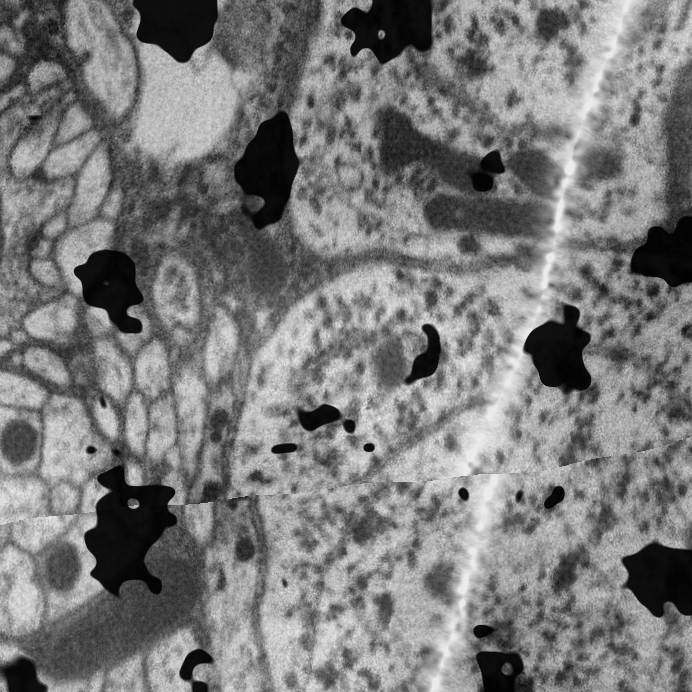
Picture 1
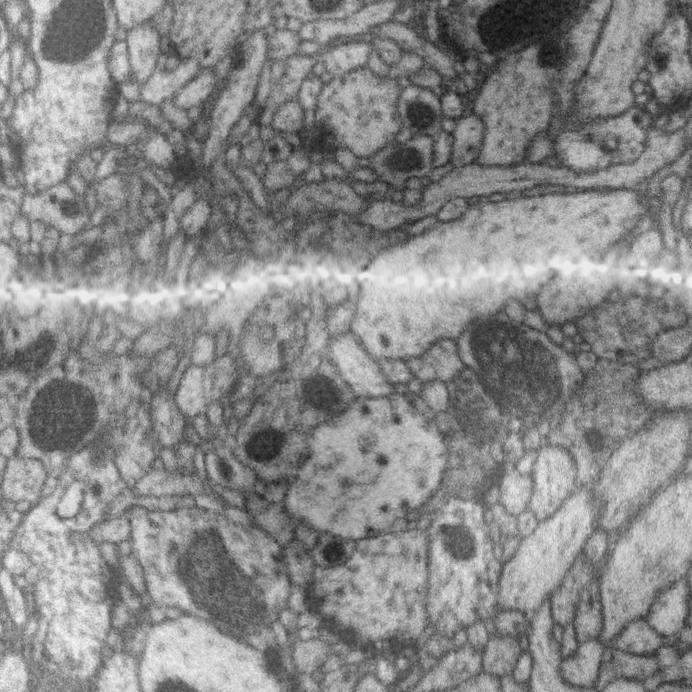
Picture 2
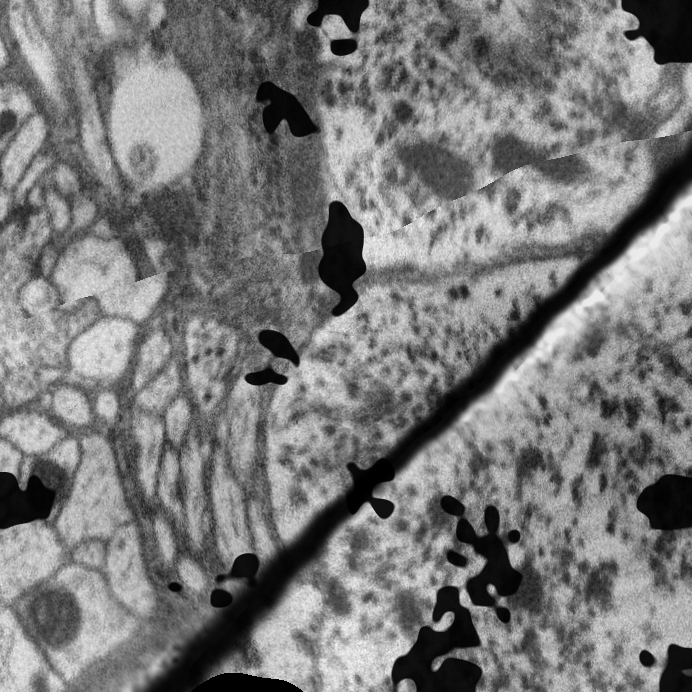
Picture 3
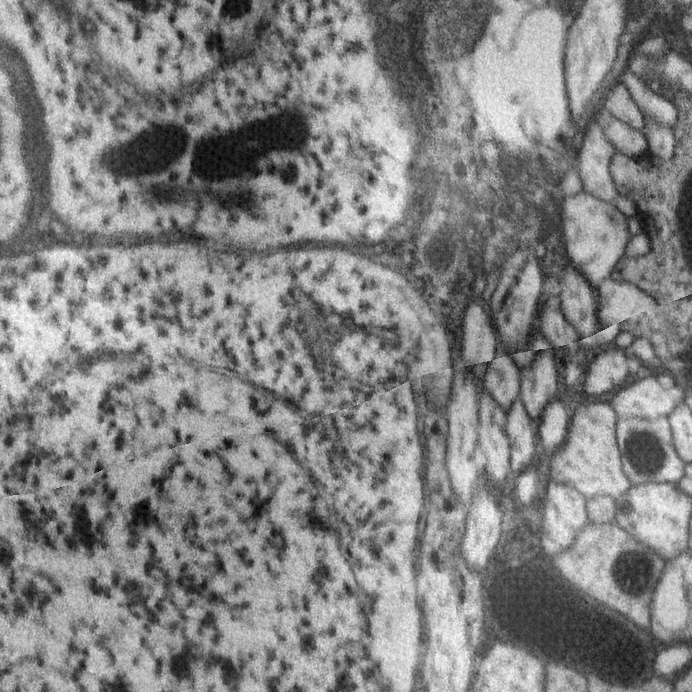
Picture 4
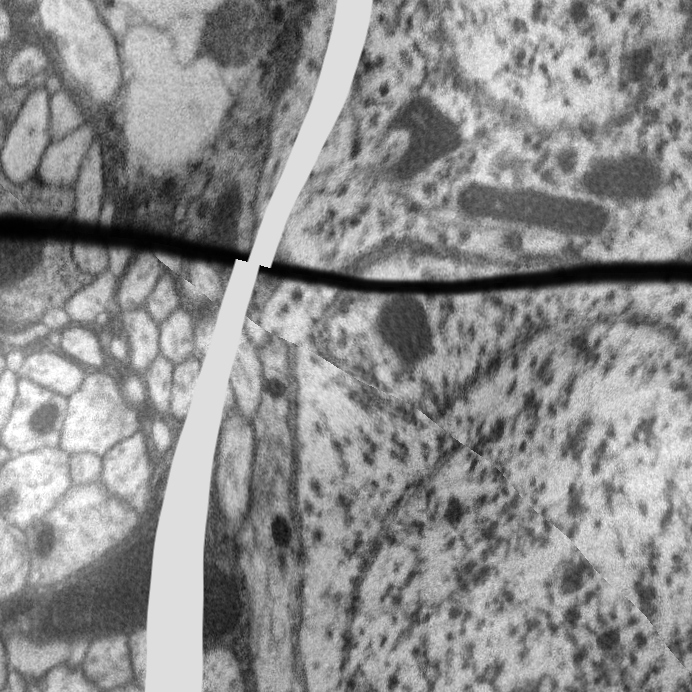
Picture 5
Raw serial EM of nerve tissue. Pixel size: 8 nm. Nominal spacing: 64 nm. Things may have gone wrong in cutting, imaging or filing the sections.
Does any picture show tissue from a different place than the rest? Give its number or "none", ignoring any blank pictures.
2

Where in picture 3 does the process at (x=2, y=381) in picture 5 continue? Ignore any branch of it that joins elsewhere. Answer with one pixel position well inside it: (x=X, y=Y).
(x=4, y=463)

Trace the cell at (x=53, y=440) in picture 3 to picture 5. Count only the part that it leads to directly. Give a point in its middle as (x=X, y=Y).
(x=57, y=373)

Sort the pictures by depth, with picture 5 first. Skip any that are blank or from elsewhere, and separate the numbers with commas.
5, 1, 4, 3

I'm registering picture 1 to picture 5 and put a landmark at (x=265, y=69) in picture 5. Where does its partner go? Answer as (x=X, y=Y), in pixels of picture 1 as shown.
(x=268, y=69)

